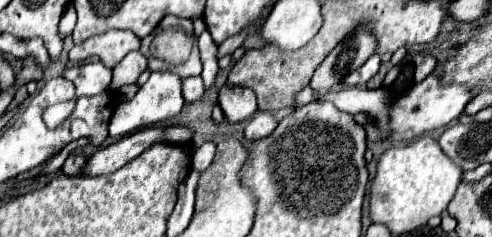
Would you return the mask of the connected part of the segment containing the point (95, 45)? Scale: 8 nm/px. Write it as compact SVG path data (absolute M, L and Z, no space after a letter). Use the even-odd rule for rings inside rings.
M106 31L94 35L80 45L74 45L68 53L68 61L86 61L98 57L106 67L116 67L130 51L140 49L140 39L132 31Z

